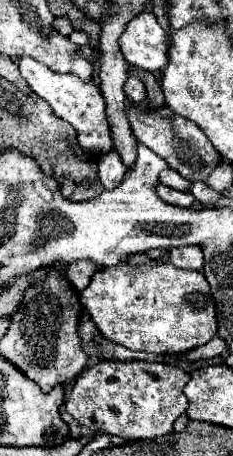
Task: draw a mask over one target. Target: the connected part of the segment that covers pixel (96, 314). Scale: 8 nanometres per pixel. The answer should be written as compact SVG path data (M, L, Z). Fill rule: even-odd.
M124 260L118 266L100 268L82 290L80 302L108 340L130 350L180 354L216 336L216 308L204 274L176 268L172 262L154 260L134 266Z

